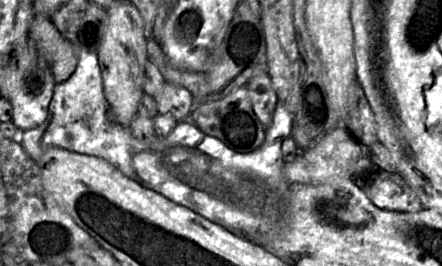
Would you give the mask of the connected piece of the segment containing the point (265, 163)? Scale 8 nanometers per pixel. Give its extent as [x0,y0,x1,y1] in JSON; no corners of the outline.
[18,34,294,249]

